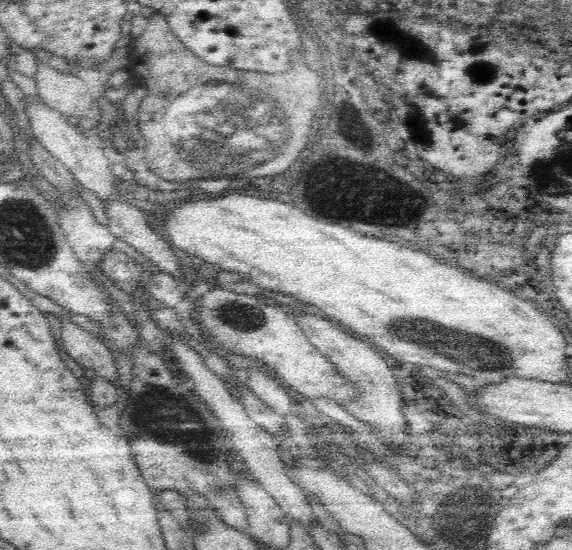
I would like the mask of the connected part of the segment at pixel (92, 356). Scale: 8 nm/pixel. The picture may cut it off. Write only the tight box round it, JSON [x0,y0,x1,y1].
[59,316,119,389]

